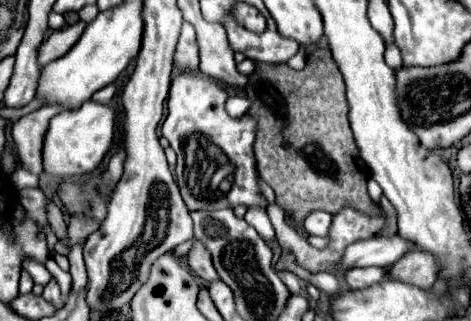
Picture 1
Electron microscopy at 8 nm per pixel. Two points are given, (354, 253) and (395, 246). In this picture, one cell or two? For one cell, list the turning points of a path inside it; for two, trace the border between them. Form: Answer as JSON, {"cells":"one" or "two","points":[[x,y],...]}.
{"cells":"one","points":[[374,245]]}

